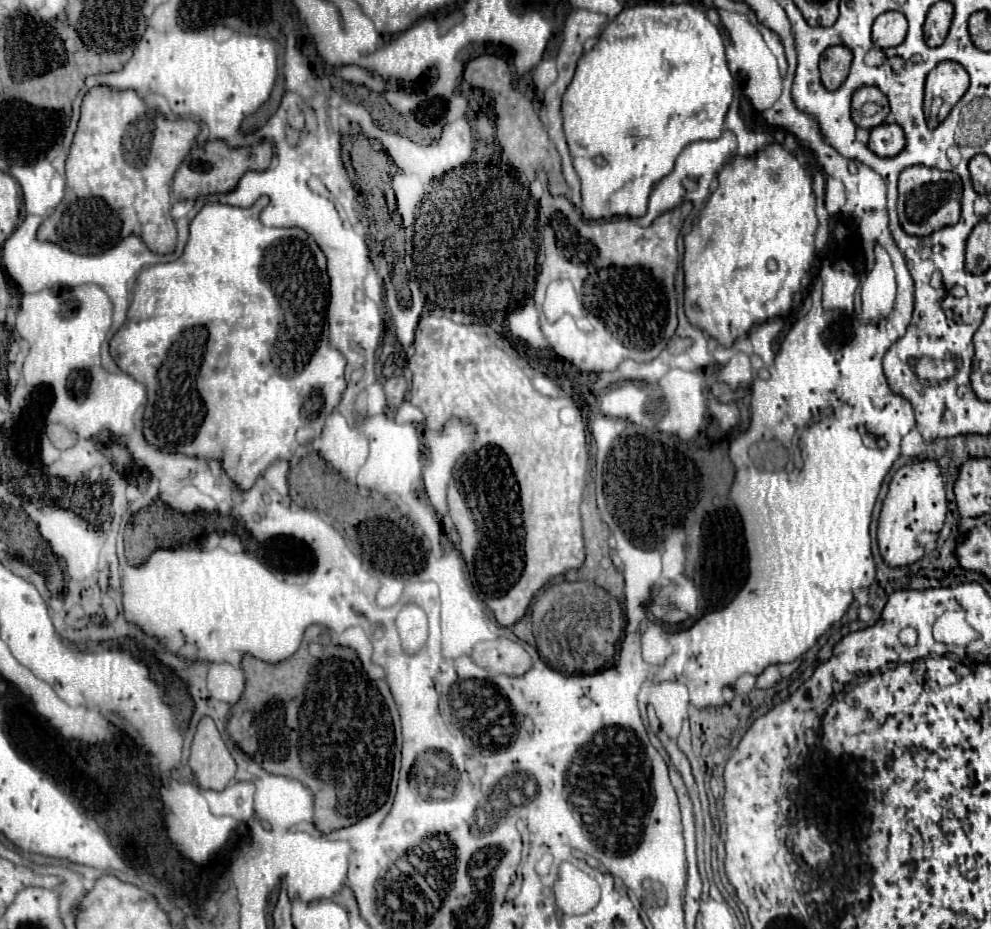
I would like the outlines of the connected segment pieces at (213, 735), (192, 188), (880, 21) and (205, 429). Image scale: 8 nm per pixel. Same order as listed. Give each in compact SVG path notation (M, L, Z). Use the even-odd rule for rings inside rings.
M210 717L200 719L196 727L188 767L202 789L222 791L234 781L236 763Z
M208 141L194 157L186 157L174 175L172 193L176 199L198 199L212 193L230 193L246 171L264 171L272 159L272 143L264 141L254 147L230 149L224 141Z
M886 11L876 17L872 25L872 41L880 49L896 47L904 41L908 31L908 21L898 11Z
M260 197L252 207L232 207L222 203L208 203L202 207L202 211L192 219L190 223L190 239L184 247L184 253L180 259L166 263L166 265L154 265L148 267L138 275L138 283L134 289L134 299L128 309L126 323L116 331L116 335L110 341L110 353L118 367L132 375L138 383L142 383L148 391L148 403L142 417L142 431L146 443L166 451L166 453L182 453L196 459L216 459L220 461L224 473L228 479L242 491L250 489L256 479L268 469L270 463L278 459L290 461L300 447L298 431L304 427L310 431L312 439L316 439L324 427L326 417L338 407L342 393L346 389L344 381L344 367L346 359L344 355L330 347L328 341L328 323L326 323L326 311L328 311L328 273L326 273L326 257L316 245L316 241L304 233L302 229L276 229L266 227L260 223L258 215L268 205L268 197Z

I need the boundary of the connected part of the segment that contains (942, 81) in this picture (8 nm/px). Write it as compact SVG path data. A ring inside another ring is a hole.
M942 61L938 63L926 77L926 101L934 97L942 97L938 121L944 121L950 109L960 101L970 85L970 77L960 63Z

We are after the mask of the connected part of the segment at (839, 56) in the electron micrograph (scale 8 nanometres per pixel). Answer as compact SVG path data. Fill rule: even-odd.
M838 45L838 47L828 47L822 57L820 57L820 77L822 77L822 85L828 91L838 89L850 69L852 63L852 53L848 47Z

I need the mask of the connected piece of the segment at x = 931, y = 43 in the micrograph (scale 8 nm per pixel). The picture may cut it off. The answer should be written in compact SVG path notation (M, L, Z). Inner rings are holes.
M938 1L930 7L924 23L924 41L928 47L940 47L948 35L954 7L948 1Z

